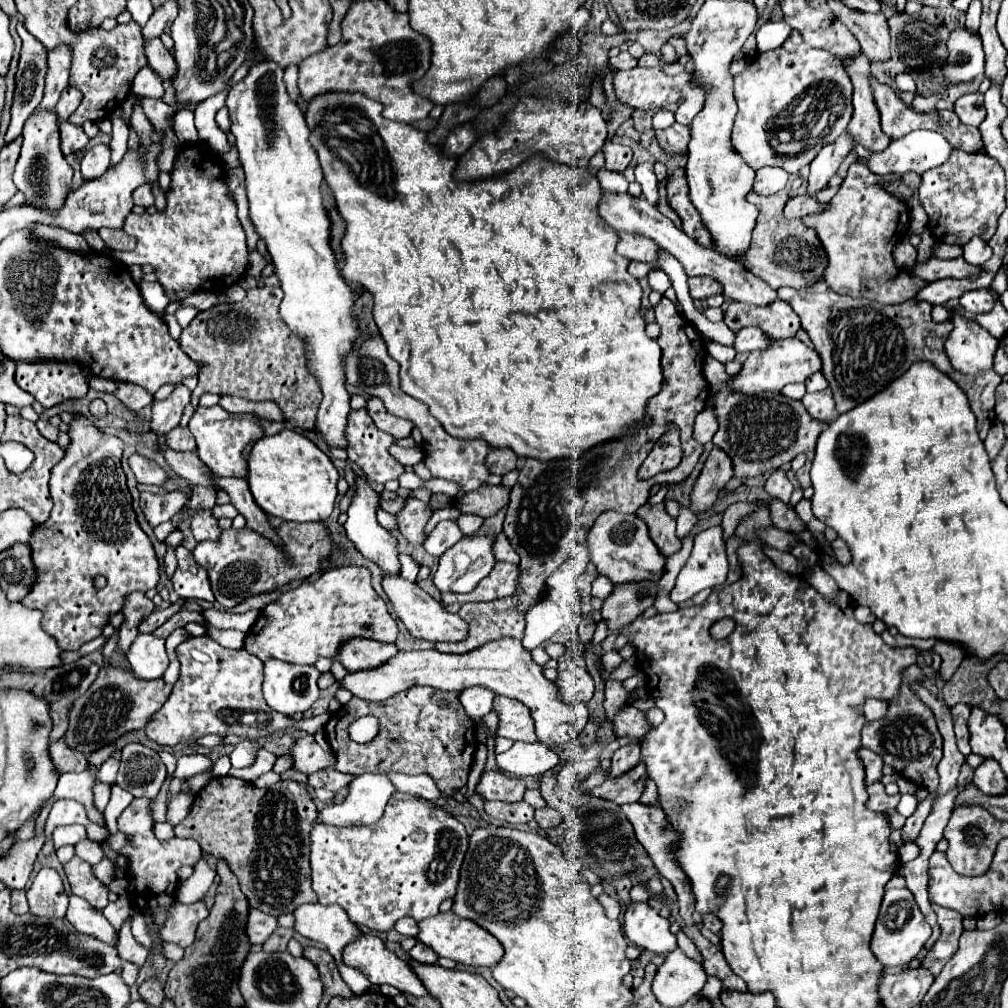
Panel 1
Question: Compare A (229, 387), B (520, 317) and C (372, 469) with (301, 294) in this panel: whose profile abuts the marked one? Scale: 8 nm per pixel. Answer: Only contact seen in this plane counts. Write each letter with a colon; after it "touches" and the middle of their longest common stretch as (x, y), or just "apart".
A: touches (305, 351)
B: touches (313, 146)
C: touches (346, 429)

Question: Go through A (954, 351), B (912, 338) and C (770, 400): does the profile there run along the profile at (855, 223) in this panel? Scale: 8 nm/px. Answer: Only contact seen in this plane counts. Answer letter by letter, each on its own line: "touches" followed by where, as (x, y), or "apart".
A: apart
B: touches (864, 297)
C: apart

